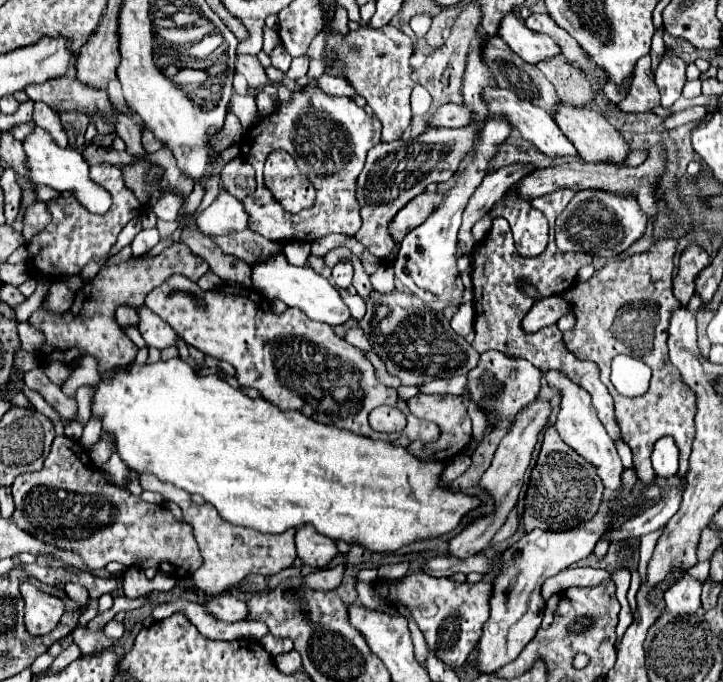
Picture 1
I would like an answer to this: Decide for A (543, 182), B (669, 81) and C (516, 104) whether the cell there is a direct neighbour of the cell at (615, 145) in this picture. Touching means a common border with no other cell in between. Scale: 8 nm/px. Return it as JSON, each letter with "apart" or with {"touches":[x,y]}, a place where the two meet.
{"A":{"touches":[602,162]},"B":"apart","C":{"touches":[564,134]}}

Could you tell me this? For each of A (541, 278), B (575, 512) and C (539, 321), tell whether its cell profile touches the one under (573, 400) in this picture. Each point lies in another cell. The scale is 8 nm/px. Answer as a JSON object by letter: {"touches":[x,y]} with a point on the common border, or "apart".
{"A":{"touches":[590,397]},"B":{"touches":[581,456]},"C":"apart"}

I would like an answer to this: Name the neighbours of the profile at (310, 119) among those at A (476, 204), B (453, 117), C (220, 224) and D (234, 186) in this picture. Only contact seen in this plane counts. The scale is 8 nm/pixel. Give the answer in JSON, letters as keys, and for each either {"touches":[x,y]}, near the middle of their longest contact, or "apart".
{"A":"apart","B":"apart","C":{"touches":[247,212]},"D":{"touches":[254,174]}}

